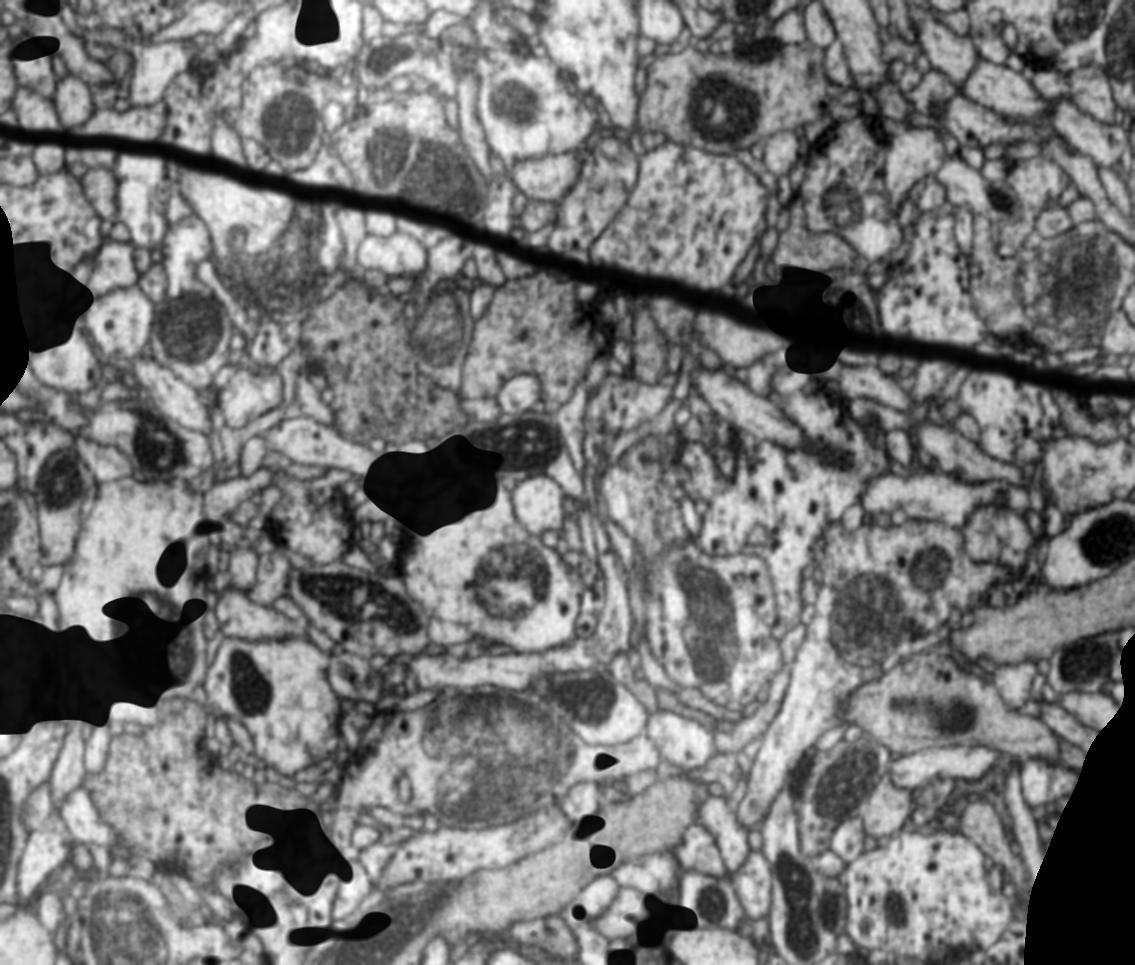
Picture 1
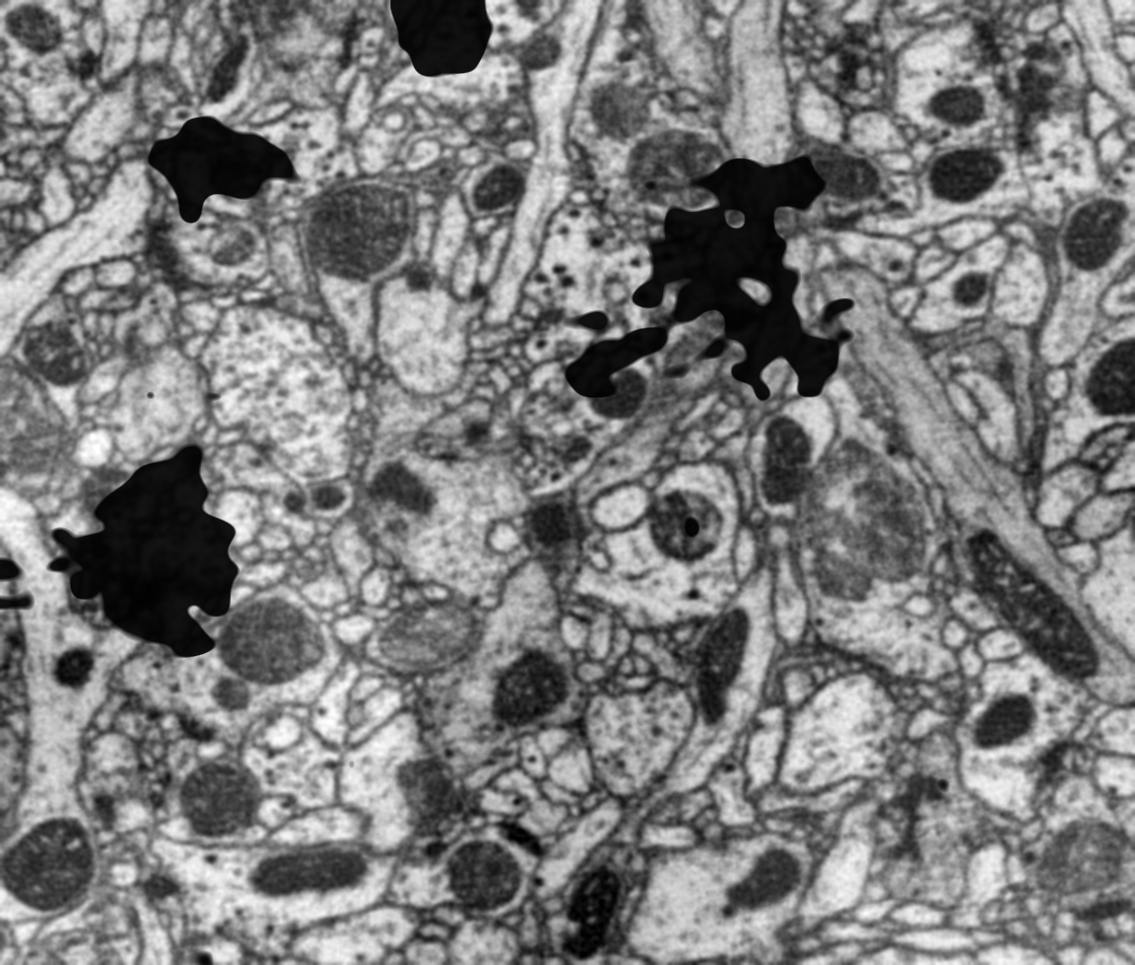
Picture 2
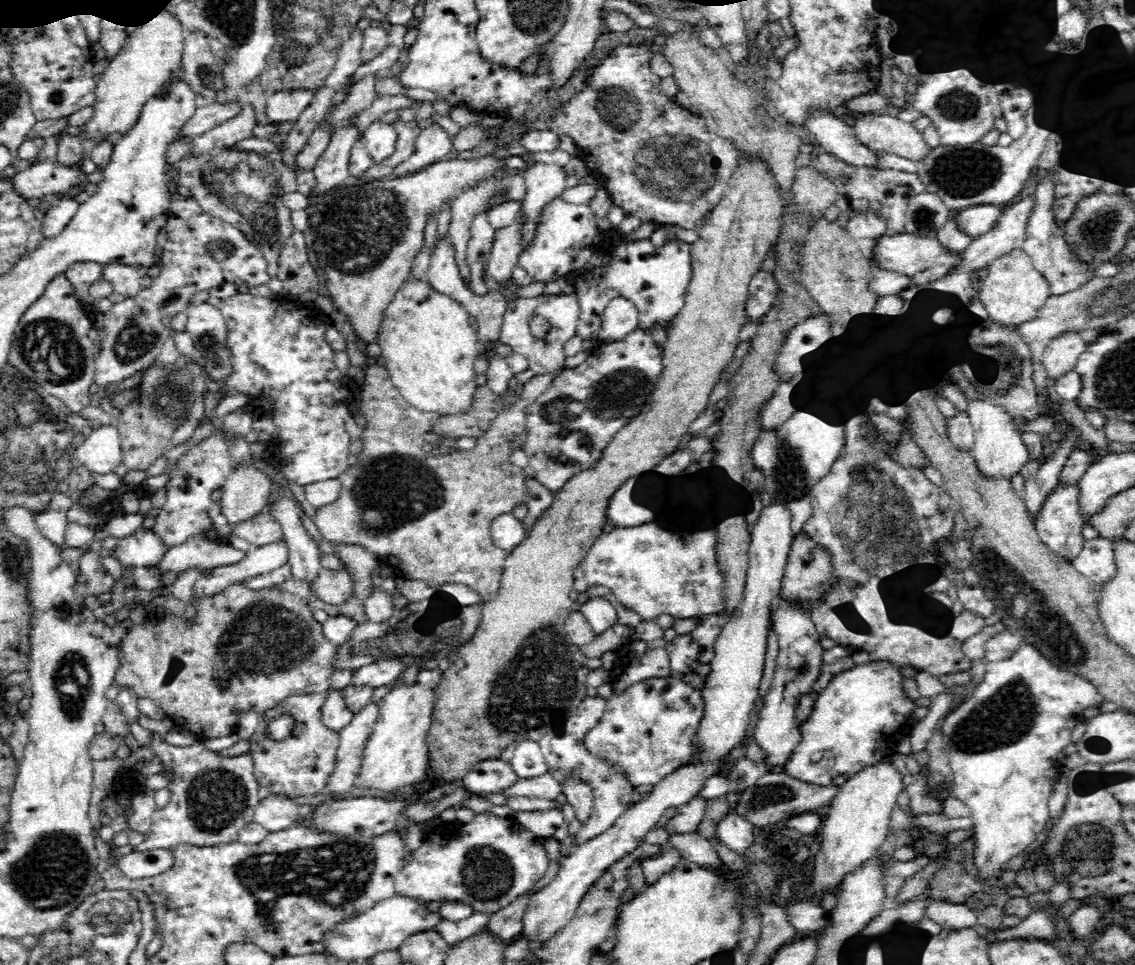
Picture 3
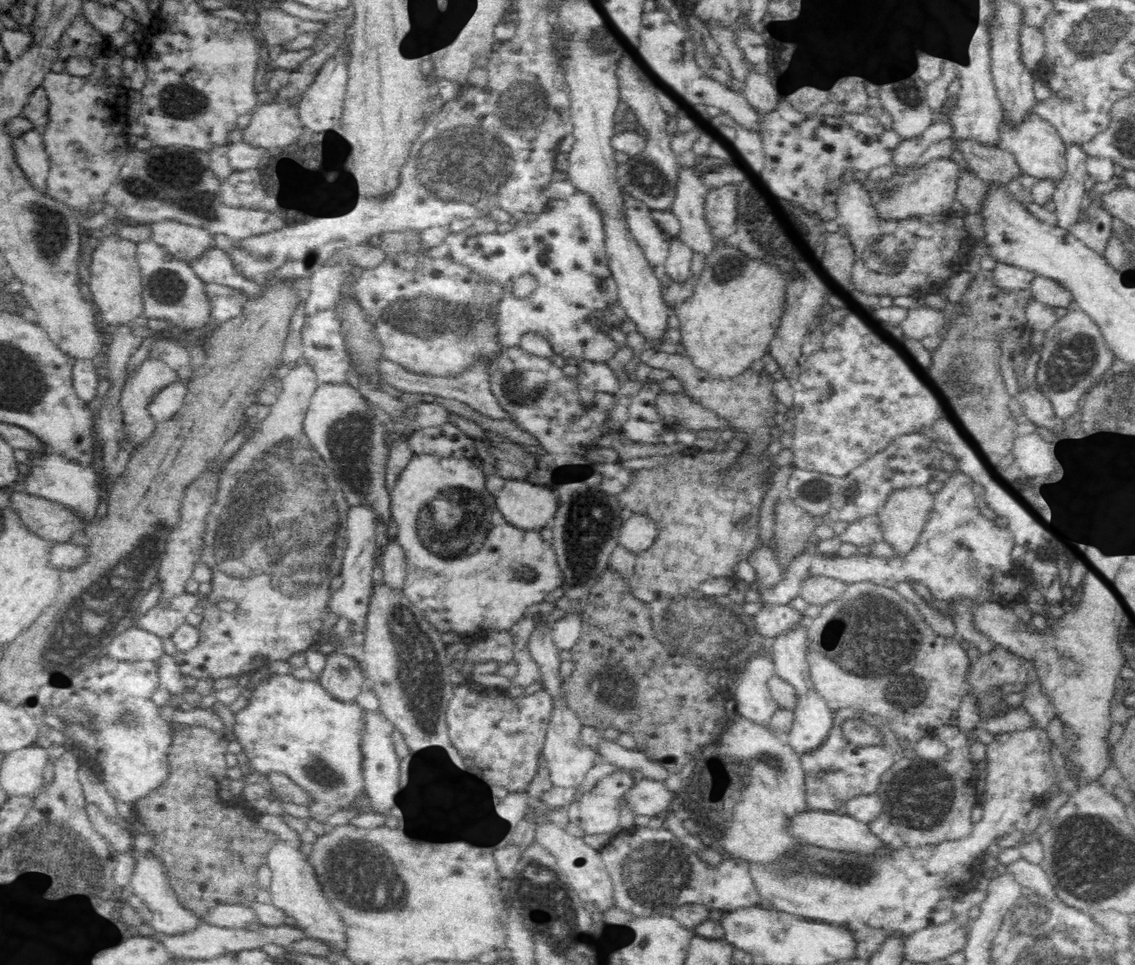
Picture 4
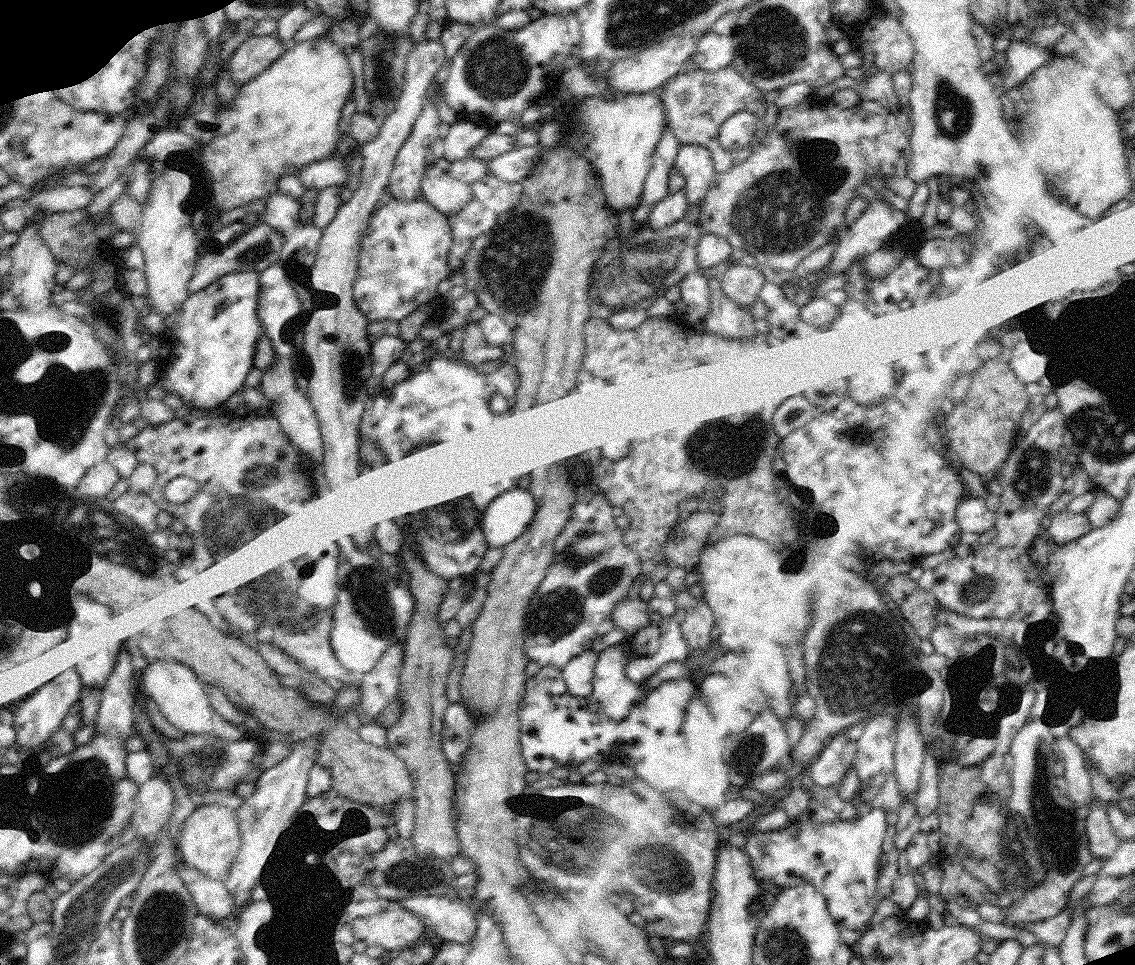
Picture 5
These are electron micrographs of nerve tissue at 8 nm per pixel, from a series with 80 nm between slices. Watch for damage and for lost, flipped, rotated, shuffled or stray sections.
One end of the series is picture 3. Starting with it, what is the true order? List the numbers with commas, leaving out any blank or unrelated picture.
3, 5, 2, 4, 1

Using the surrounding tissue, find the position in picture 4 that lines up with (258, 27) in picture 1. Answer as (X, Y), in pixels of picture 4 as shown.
(1004, 837)

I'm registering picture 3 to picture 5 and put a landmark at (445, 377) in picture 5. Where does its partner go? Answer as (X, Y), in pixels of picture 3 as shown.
(640, 605)

